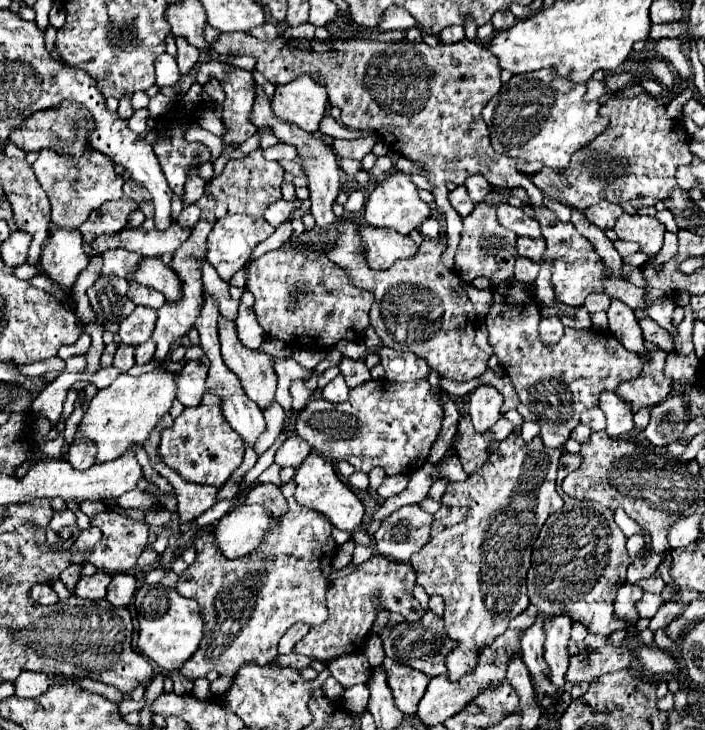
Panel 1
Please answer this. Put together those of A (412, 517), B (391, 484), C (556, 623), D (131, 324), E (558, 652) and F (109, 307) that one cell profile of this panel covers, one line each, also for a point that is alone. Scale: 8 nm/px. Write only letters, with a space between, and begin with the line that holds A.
A
B
C E
D
F

